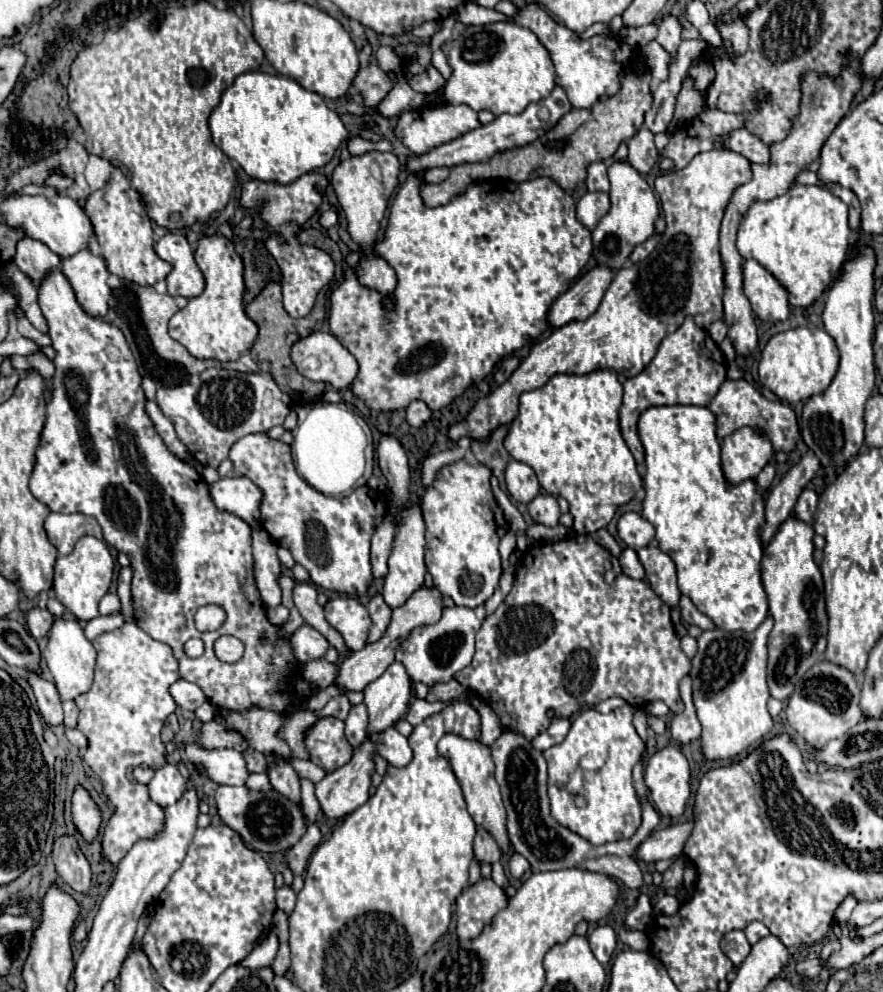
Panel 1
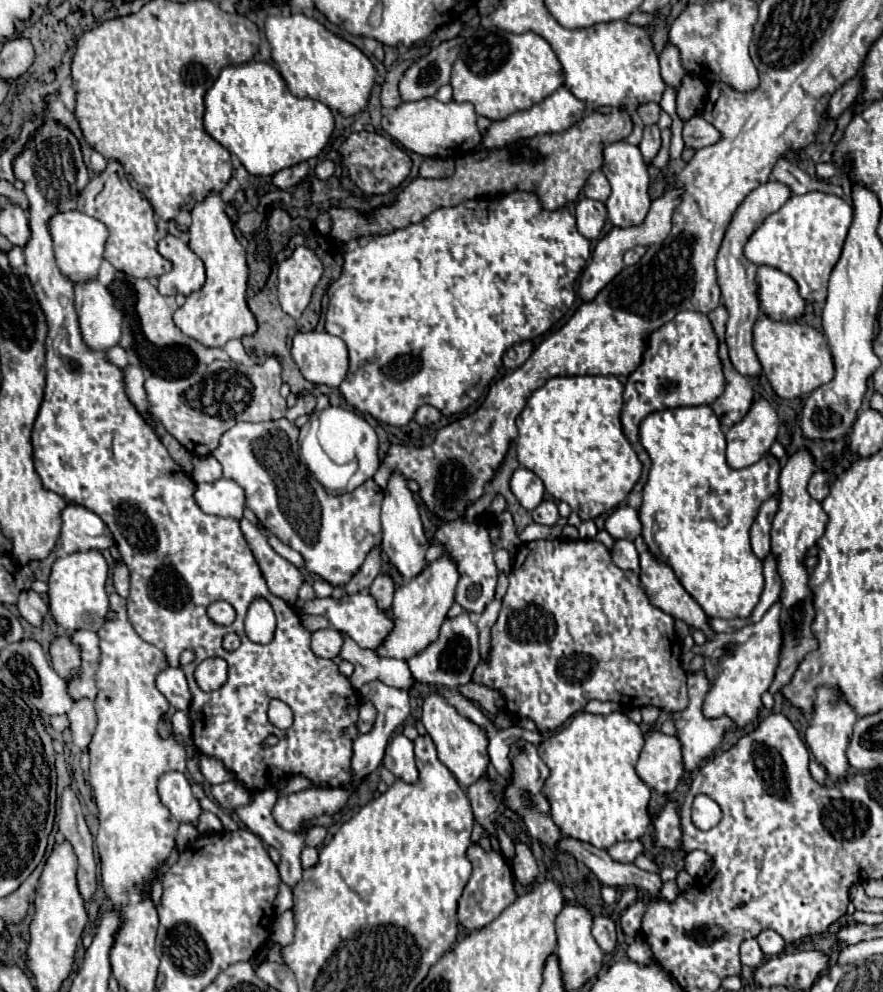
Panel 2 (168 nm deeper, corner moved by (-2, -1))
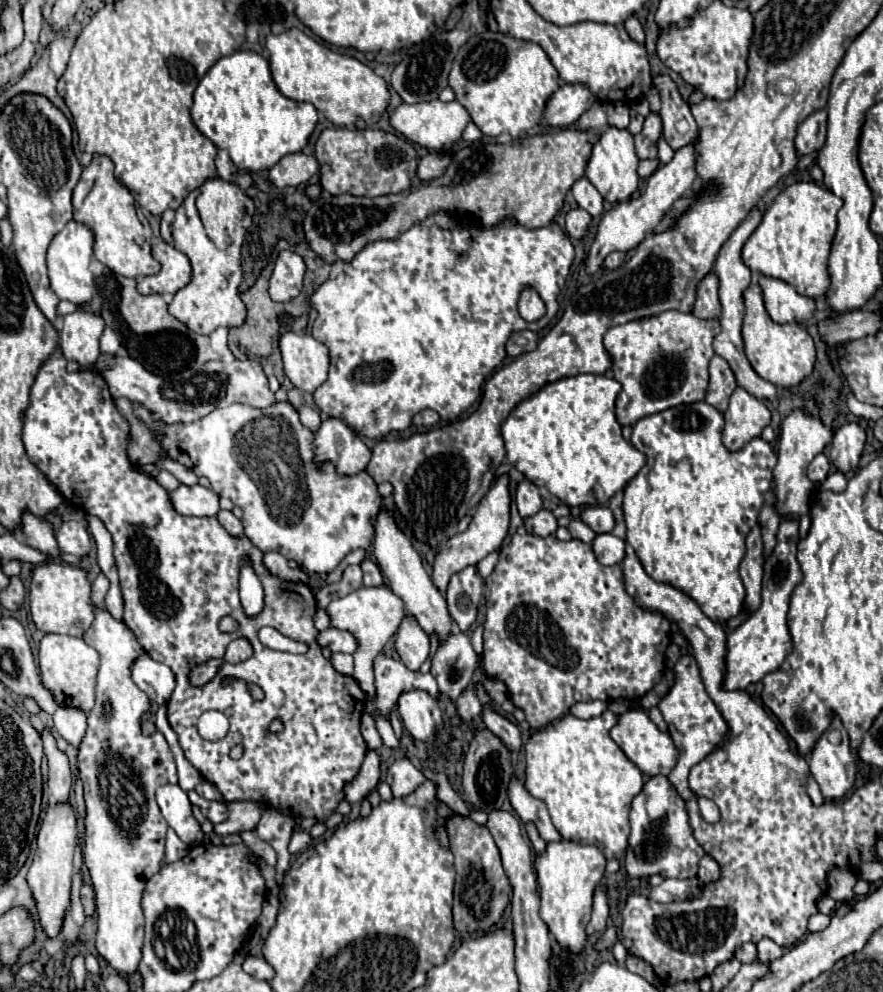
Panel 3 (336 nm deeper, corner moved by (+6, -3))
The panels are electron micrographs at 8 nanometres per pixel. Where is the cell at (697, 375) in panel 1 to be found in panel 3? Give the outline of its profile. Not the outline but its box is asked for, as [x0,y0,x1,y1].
[604,310,720,426]

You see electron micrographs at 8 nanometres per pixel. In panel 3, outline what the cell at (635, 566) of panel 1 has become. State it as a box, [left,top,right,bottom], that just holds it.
[592,534,626,566]

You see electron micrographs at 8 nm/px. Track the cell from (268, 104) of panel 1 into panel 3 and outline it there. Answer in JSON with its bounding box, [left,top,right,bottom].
[192,50,318,172]

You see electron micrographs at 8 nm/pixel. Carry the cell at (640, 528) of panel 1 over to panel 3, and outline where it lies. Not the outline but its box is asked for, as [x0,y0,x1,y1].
[580,506,614,534]

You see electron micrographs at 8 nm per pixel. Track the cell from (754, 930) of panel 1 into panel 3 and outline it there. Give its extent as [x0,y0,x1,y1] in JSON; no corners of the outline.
[756,938,784,964]

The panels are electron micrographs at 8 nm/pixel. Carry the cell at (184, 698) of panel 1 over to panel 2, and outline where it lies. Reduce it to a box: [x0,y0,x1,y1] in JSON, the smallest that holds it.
[156,666,192,710]

